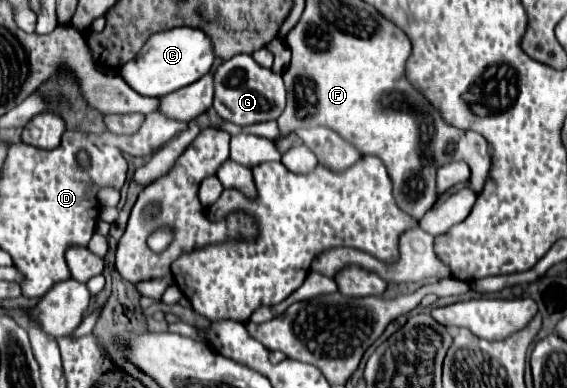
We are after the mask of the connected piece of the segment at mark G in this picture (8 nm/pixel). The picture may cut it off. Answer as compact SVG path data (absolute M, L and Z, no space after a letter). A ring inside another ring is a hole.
M240 53L222 61L214 71L214 109L216 113L236 125L252 125L260 121L278 119L286 105L286 89L282 75L260 67L250 55Z

